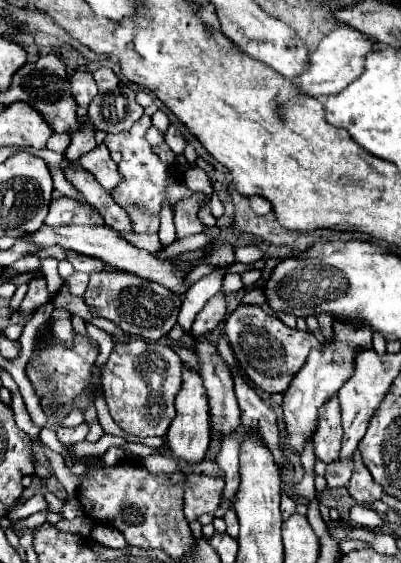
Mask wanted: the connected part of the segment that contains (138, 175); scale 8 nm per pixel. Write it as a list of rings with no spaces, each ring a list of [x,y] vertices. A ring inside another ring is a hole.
[[[142,116],[126,134],[106,134],[106,148],[120,152],[122,160],[118,162],[118,170],[124,176],[124,182],[118,184],[118,190],[114,190],[114,200],[130,214],[134,222],[134,232],[154,234],[160,226],[160,206],[164,200],[170,204],[176,204],[182,198],[190,198],[192,192],[186,188],[182,180],[176,180],[172,176],[172,166],[160,162],[156,154],[152,154],[148,140],[144,138],[146,130],[152,126],[148,116]]]

